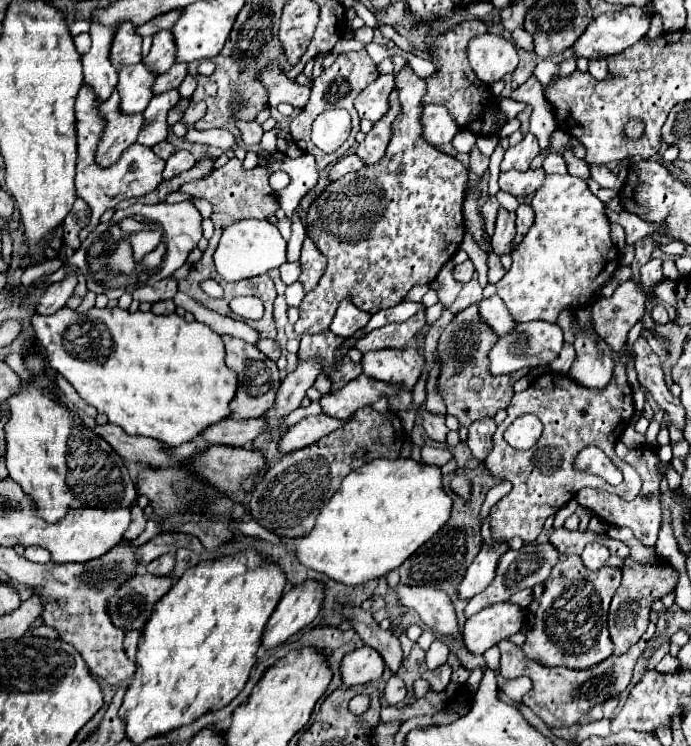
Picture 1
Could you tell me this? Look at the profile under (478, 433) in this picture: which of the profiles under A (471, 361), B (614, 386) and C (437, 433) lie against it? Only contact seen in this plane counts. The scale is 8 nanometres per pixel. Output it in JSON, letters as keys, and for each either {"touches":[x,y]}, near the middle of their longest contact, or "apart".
{"A":{"touches":[479,419]},"B":{"touches":[492,445]},"C":"apart"}

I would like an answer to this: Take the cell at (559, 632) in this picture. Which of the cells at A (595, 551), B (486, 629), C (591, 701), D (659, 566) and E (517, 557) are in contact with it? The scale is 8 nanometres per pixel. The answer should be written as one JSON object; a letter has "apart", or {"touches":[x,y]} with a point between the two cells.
{"A":{"touches":[589,568]},"B":{"touches":[525,618]},"C":{"touches":[561,665]},"D":{"touches":[608,613]},"E":{"touches":[548,575]}}

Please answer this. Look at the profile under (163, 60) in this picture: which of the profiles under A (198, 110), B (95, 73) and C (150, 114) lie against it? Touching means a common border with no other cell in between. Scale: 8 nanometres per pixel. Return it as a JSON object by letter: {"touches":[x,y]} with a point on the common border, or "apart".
{"A":"apart","B":"apart","C":"apart"}

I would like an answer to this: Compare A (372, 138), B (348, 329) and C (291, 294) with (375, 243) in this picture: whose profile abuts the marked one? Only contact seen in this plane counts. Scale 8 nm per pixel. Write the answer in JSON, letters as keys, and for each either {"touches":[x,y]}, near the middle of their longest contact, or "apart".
{"A":{"touches":[392,129]},"B":{"touches":[354,304]},"C":{"touches":[302,299]}}

